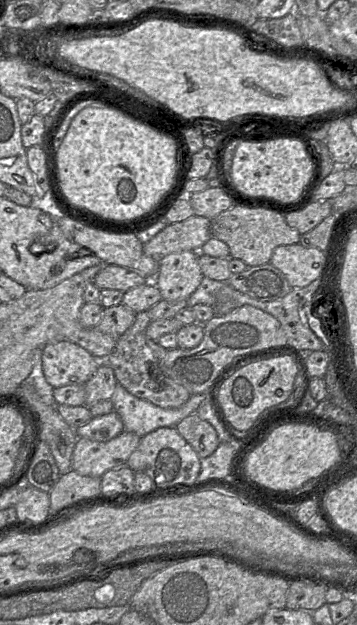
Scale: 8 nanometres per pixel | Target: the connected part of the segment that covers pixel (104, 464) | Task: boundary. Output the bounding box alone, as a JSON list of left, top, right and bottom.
[71,430,141,478]

